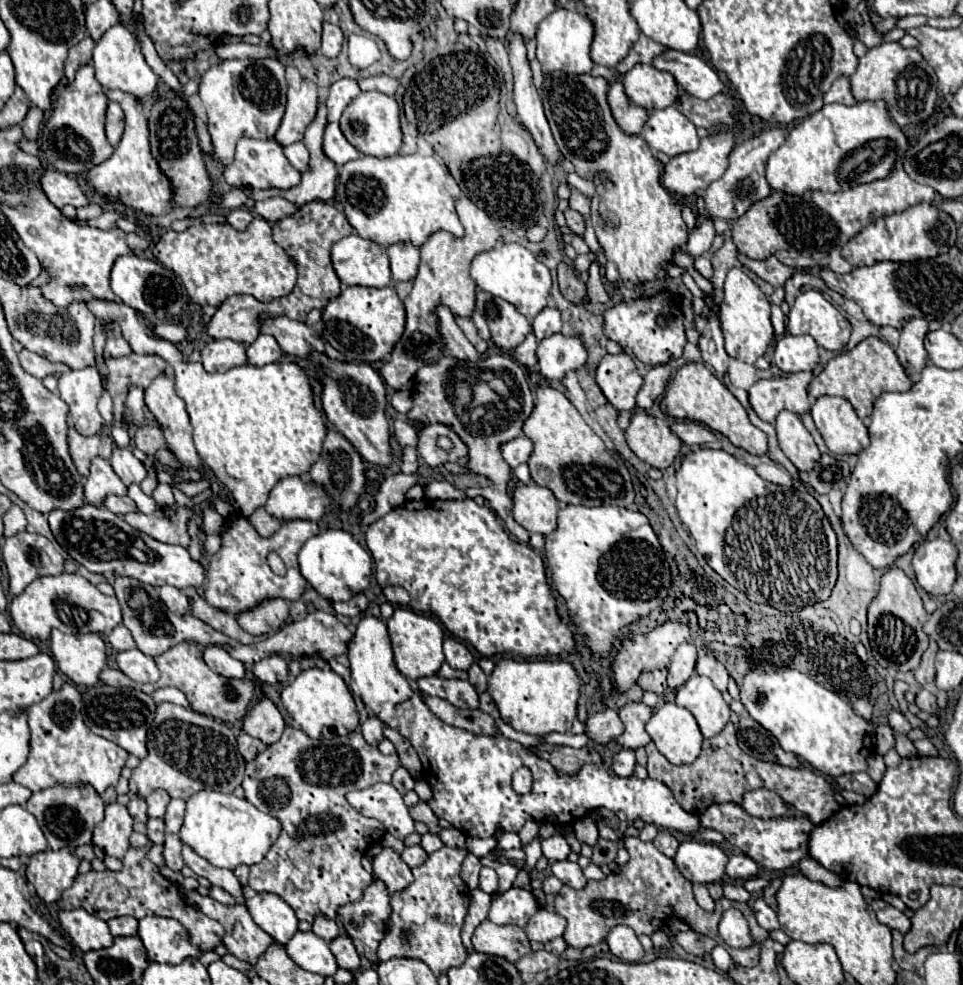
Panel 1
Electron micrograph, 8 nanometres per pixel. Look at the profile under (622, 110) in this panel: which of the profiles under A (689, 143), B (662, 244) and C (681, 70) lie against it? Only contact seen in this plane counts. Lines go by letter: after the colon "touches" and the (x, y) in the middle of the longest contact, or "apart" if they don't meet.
A: touches (644, 124)
B: touches (614, 117)
C: apart

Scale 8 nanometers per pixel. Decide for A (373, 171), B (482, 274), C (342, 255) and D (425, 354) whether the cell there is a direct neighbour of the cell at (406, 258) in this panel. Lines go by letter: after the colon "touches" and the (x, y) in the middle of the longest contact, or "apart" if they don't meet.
A: touches (403, 241)
B: apart
C: touches (389, 265)
D: touches (418, 265)

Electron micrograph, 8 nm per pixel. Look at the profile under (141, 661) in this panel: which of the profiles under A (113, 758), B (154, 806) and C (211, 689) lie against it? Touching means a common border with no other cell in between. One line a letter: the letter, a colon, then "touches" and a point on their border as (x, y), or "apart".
A: apart
B: apart
C: touches (140, 682)

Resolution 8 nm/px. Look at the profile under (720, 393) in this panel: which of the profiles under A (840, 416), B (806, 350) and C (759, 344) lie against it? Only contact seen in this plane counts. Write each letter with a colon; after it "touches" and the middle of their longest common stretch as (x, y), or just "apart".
A: apart
B: apart
C: apart

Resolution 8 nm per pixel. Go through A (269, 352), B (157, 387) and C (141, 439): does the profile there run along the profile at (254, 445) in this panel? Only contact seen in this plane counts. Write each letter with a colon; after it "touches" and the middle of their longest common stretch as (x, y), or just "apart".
A: touches (263, 365)
B: touches (188, 415)
C: apart

